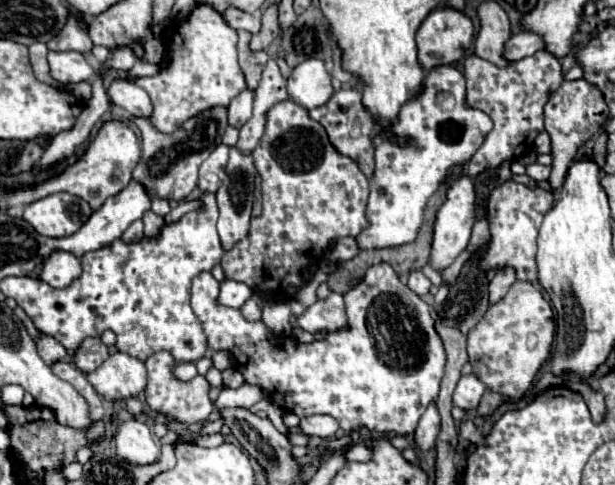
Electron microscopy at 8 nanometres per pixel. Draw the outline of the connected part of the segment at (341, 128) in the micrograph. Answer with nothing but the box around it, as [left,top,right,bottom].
[309,87,375,177]

